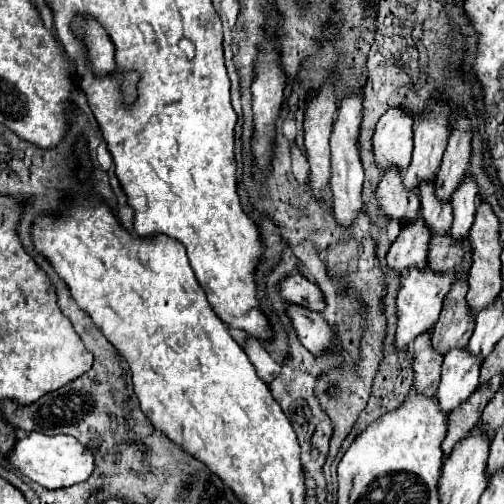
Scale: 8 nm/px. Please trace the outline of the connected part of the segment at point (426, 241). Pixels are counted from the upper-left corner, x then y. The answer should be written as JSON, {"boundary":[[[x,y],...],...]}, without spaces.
{"boundary":[[[422,215],[414,221],[402,225],[396,241],[388,249],[388,267],[396,269],[402,277],[410,267],[424,267],[430,247],[430,229],[426,227]]]}

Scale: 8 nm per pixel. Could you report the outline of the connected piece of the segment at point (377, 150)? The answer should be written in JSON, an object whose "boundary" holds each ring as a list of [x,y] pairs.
{"boundary":[[[404,107],[388,109],[374,133],[374,155],[382,169],[398,167],[404,171],[412,155],[412,115]]]}

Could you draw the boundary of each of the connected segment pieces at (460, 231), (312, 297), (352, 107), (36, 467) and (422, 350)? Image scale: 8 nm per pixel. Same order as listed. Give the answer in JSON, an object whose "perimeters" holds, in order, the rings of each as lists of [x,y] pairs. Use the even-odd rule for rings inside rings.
{"perimeters":[[[[472,173],[464,175],[462,185],[452,193],[450,203],[454,209],[454,223],[452,223],[450,235],[462,241],[474,223],[474,213],[476,213],[476,203],[478,203],[478,185]]],[[[296,273],[292,277],[286,277],[282,281],[282,295],[284,295],[286,301],[302,305],[302,307],[318,311],[318,313],[322,313],[324,307],[326,307],[322,291],[300,273]]],[[[362,95],[348,97],[338,103],[338,119],[334,121],[334,131],[330,137],[332,147],[332,179],[330,187],[334,193],[334,215],[340,225],[350,225],[358,215],[362,207],[362,181],[364,181],[364,169],[358,157],[358,135],[360,135],[360,123],[362,123]]],[[[30,433],[14,445],[10,453],[10,463],[20,469],[26,477],[40,483],[46,489],[62,489],[72,487],[76,483],[86,481],[94,471],[94,457],[92,451],[82,445],[76,437],[70,435],[44,435],[44,433]]],[[[432,329],[414,339],[414,389],[424,395],[434,395],[440,383],[442,355],[432,347]]]]}

